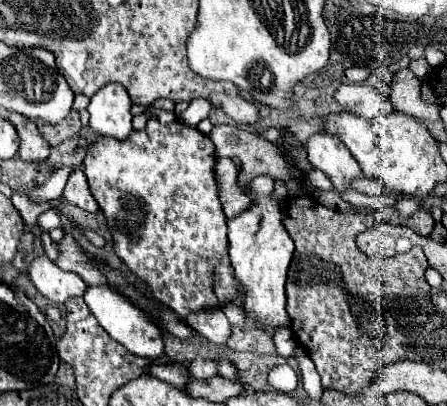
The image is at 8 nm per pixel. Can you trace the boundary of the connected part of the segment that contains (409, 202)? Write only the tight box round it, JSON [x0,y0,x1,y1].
[396,198,420,216]

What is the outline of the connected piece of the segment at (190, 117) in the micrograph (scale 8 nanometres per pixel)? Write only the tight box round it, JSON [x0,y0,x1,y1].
[176,100,210,127]

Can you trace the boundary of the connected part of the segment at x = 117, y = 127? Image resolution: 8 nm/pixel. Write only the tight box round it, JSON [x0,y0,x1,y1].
[88,84,132,140]

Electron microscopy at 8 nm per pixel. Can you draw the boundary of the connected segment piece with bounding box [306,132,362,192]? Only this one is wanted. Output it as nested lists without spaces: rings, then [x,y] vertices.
[[[328,132],[312,134],[308,138],[306,150],[312,166],[322,170],[334,182],[336,192],[350,188],[352,178],[362,174],[358,162],[350,154],[350,150],[342,144],[342,140]]]

